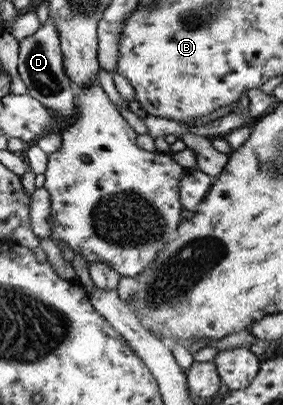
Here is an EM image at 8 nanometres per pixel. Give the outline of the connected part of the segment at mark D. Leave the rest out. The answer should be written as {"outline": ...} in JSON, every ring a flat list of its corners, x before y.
{"outline":[[47,18,30,36,18,41,17,71,25,84,25,93,47,107,55,118,71,118,75,114,75,89,63,72,59,37,53,19]]}

